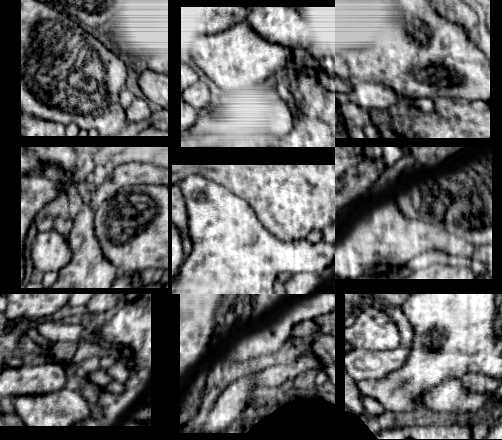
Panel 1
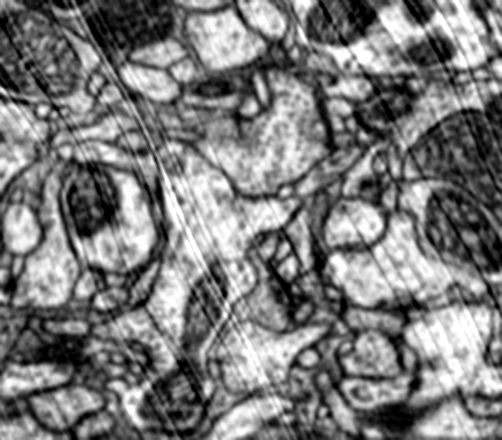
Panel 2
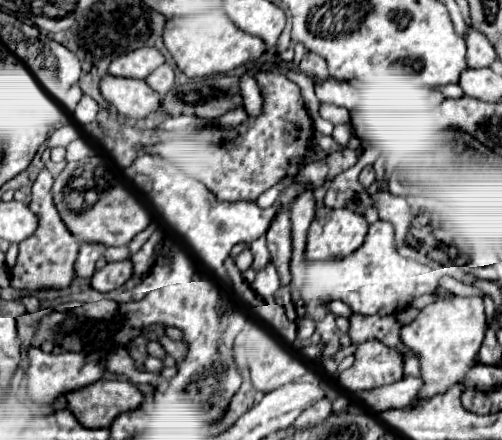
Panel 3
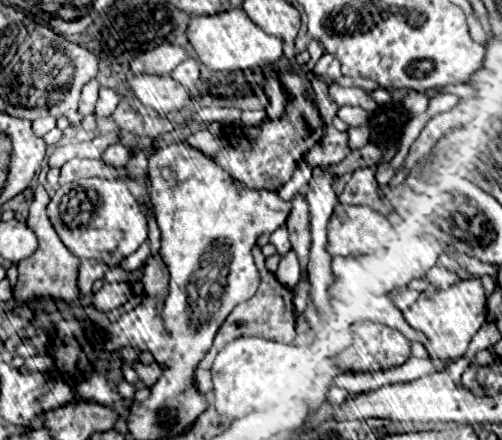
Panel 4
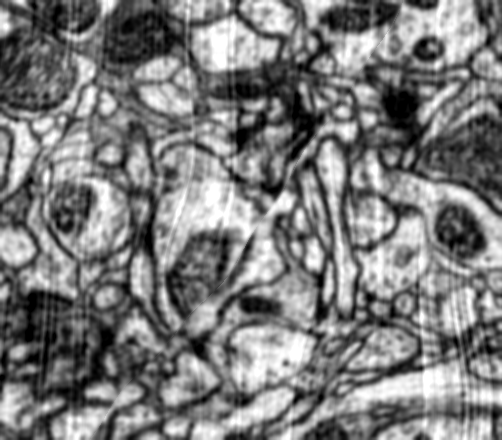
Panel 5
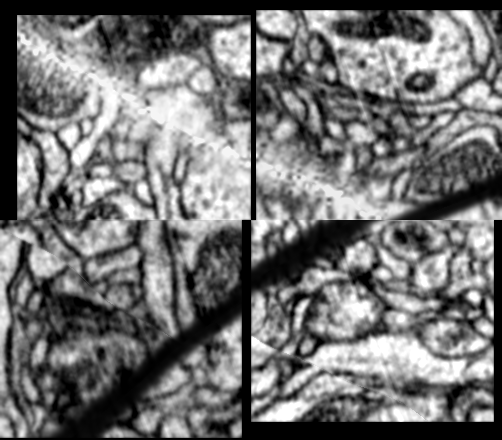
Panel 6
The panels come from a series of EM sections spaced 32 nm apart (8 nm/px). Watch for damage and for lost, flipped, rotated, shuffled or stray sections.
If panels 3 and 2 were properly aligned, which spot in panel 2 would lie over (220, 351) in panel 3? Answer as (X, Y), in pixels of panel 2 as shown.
(190, 363)

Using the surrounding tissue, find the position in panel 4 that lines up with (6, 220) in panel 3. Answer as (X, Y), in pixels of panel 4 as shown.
(5, 238)

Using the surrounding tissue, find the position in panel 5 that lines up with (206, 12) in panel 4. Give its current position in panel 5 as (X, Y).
(195, 19)

